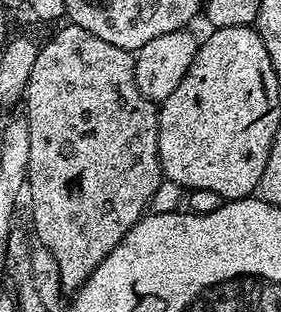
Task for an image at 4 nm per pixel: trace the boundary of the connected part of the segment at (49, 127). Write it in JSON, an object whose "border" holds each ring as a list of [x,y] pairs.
{"border":[[[62,24],[55,30],[58,31],[38,47],[38,55],[28,77],[24,97],[24,116],[28,120],[28,141],[31,143],[28,147],[25,185],[28,187],[28,198],[30,194],[30,214],[34,217],[33,237],[37,245],[47,249],[56,260],[63,291],[77,292],[90,279],[92,272],[96,272],[100,260],[104,260],[104,256],[108,256],[108,252],[112,252],[112,248],[116,248],[116,244],[120,244],[126,233],[147,213],[152,192],[160,188],[164,175],[158,155],[158,106],[149,102],[140,92],[140,88],[136,88],[135,55],[124,48],[116,48],[116,44],[108,44],[108,40],[100,40],[100,36],[92,36],[92,32],[84,32],[84,28],[73,24]]]}

